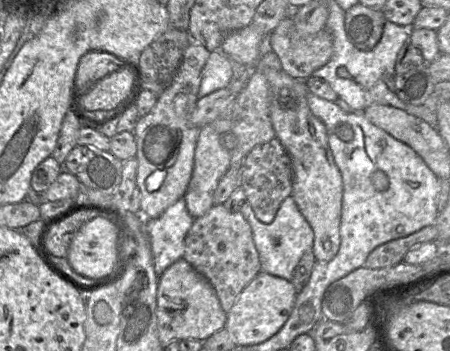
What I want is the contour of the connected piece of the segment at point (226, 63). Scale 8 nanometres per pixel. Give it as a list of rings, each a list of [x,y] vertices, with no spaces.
[[[221,50],[212,51],[202,70],[198,99],[227,87],[232,78],[233,72],[229,57]]]

